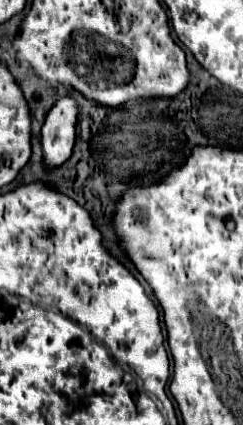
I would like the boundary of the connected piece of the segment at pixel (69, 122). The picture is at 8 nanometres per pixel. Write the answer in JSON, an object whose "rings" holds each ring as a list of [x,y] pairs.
{"rings":[[[65,95],[49,111],[41,131],[45,169],[61,167],[71,157],[71,149],[75,143],[75,123],[77,123],[77,103],[73,97]]]}

